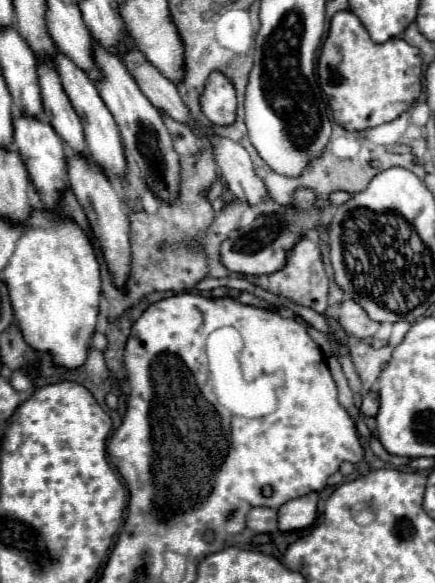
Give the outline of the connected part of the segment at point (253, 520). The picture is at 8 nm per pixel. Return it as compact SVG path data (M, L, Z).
M254 507L246 515L246 527L256 533L272 533L278 529L278 519L274 509L266 507Z

